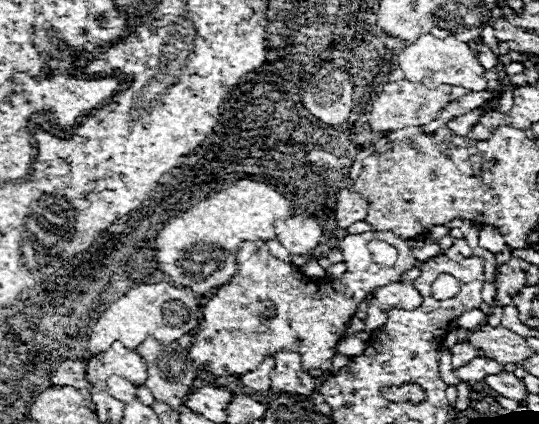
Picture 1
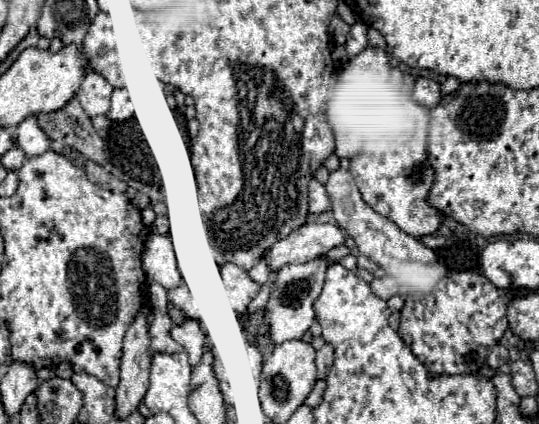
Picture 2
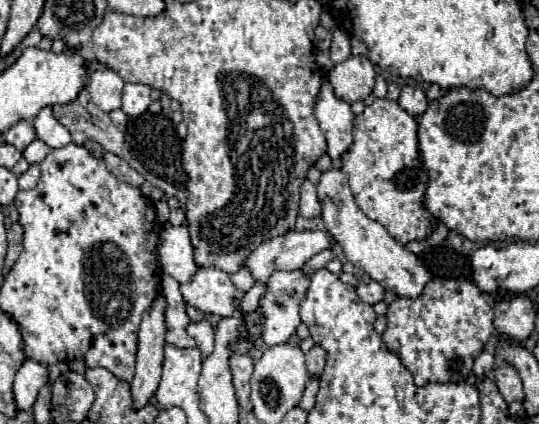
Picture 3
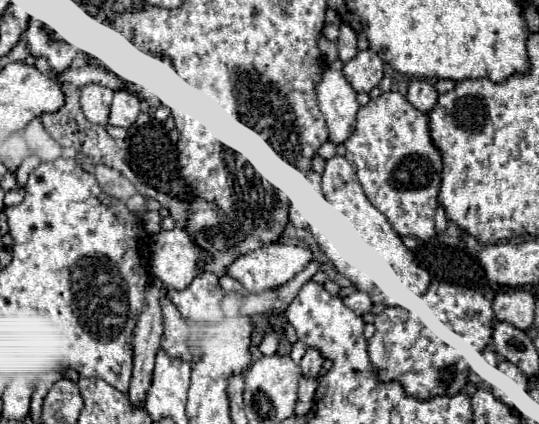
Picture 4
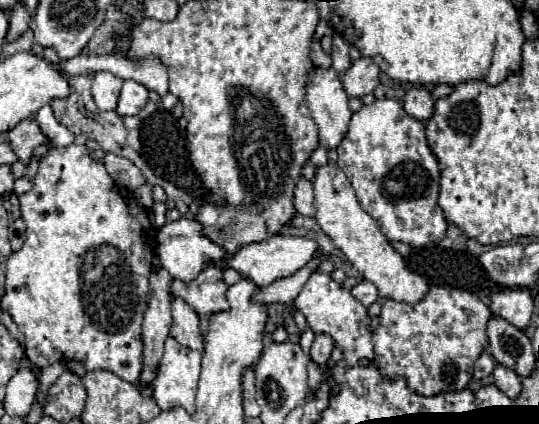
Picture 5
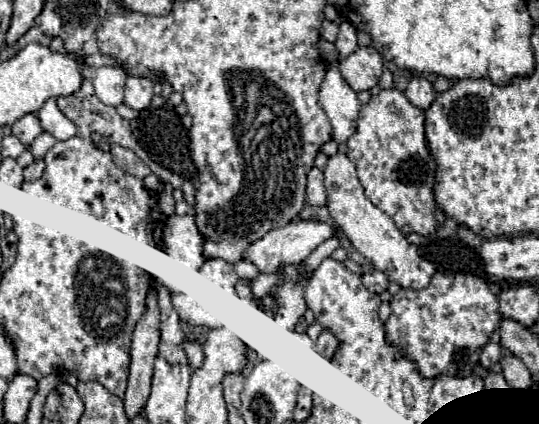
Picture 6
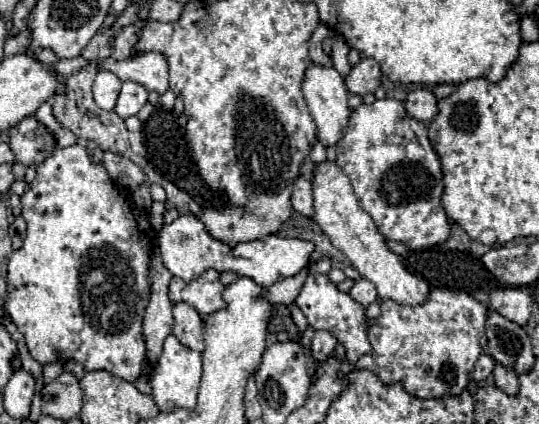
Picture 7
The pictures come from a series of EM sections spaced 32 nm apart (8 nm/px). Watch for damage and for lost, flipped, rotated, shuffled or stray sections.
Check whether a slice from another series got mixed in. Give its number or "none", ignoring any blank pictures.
1

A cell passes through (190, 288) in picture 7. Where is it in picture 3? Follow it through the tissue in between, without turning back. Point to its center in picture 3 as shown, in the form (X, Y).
(213, 291)

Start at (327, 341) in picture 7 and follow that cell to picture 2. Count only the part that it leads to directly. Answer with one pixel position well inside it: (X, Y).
(325, 356)

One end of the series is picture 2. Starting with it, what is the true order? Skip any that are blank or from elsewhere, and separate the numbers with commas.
2, 3, 6, 4, 5, 7

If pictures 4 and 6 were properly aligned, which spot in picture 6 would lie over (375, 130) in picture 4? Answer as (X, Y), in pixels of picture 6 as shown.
(376, 128)

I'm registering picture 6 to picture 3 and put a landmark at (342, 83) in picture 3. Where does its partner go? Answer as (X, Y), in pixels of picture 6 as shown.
(349, 73)

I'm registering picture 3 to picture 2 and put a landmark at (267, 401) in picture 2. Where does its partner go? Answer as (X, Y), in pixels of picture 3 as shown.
(257, 405)

